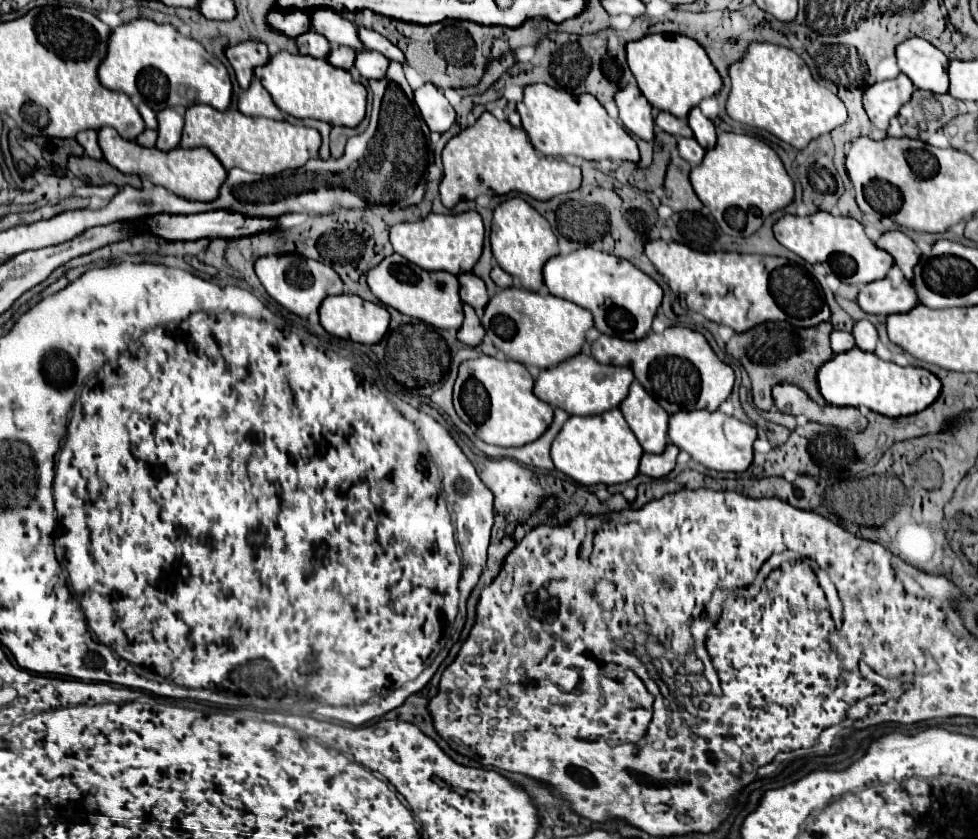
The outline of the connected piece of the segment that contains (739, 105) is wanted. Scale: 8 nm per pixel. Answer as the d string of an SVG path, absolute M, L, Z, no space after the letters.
M752 43L748 53L744 55L744 61L732 65L730 79L732 79L732 91L730 91L730 97L726 103L728 115L738 123L744 123L744 125L750 125L756 129L764 129L764 131L776 135L778 139L790 143L796 149L804 149L812 139L830 133L832 129L842 125L848 117L846 107L838 99L838 95L834 95L832 91L822 87L812 77L808 65L792 49L780 47L774 43Z

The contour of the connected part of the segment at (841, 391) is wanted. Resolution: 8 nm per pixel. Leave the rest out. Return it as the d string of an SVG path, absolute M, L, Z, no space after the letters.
M858 347L834 355L818 371L820 393L830 405L838 407L868 407L886 417L914 415L932 405L942 389L940 379L922 367L900 367L896 363L882 361L874 353L866 353Z

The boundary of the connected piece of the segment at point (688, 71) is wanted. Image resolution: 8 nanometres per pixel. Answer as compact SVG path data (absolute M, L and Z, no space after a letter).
M648 35L628 43L628 65L638 81L642 95L660 111L668 111L680 119L688 115L702 99L712 97L722 87L722 77L708 61L708 55L696 41L684 35Z

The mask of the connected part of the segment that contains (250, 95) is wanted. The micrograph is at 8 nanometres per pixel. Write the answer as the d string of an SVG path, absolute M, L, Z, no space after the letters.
M254 77L250 89L240 93L238 109L250 117L268 117L268 119L284 119L282 111L274 105L270 93L262 87L262 83Z

